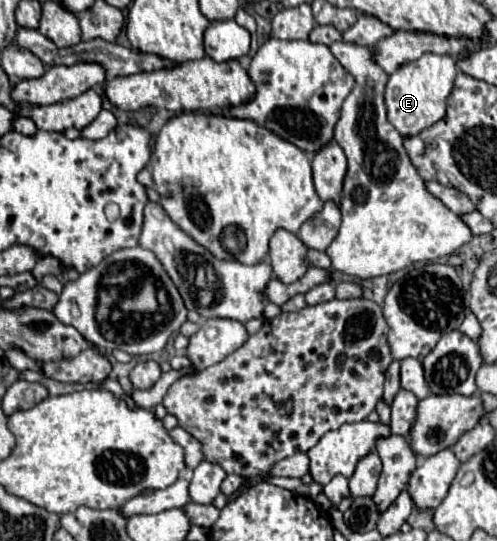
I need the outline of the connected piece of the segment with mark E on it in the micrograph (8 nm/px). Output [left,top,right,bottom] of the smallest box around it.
[386,53,456,135]

